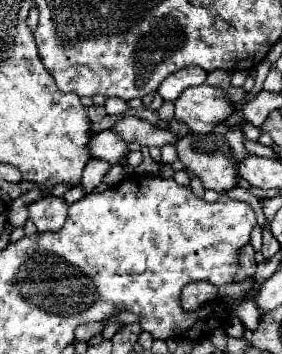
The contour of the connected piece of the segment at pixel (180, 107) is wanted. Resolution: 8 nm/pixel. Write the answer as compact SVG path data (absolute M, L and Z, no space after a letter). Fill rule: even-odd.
M201 85L201 87L191 87L189 91L181 93L181 99L175 101L175 119L181 119L187 123L187 127L193 133L211 133L215 125L227 121L227 117L235 111L235 103L227 97L227 93L219 87L211 85Z

